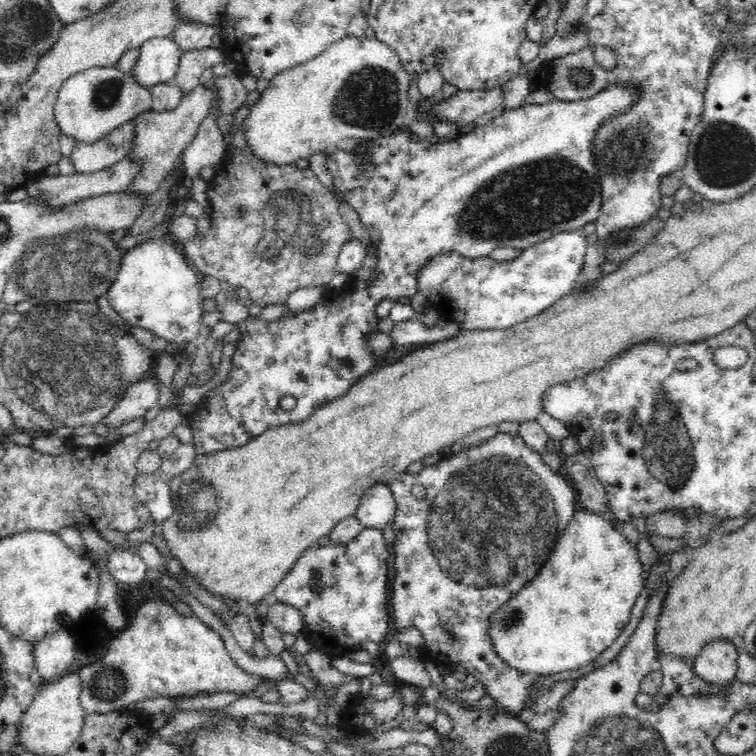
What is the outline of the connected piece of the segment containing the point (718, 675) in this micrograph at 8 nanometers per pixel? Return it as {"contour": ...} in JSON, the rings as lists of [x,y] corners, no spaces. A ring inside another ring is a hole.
{"contour":[[[730,639],[711,640],[693,659],[695,674],[709,684],[726,685],[737,679],[739,652]]]}

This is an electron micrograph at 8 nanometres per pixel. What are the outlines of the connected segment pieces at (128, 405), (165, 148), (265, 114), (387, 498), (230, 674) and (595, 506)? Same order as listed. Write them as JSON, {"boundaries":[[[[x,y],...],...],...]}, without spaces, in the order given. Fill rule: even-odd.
{"boundaries":[[[[156,377],[131,384],[122,400],[103,418],[108,428],[120,428],[126,422],[142,418],[158,402],[159,382]]],[[[198,84],[192,92],[183,95],[180,104],[174,110],[164,112],[150,110],[139,114],[133,120],[135,124],[134,144],[127,158],[139,162],[141,169],[133,178],[130,188],[124,192],[128,195],[150,196],[158,190],[172,169],[175,170],[182,166],[183,151],[197,135],[200,123],[209,113],[216,93],[218,93],[217,88]]],[[[349,34],[342,38],[342,40],[330,44],[324,52],[315,56],[312,60],[307,60],[304,64],[298,64],[294,68],[282,71],[272,78],[268,87],[261,92],[258,101],[250,108],[250,113],[243,121],[242,127],[247,145],[254,153],[254,156],[257,156],[259,160],[263,160],[264,162],[269,162],[270,164],[295,164],[296,160],[300,160],[300,158],[309,159],[316,152],[323,152],[327,156],[340,145],[344,145],[347,140],[371,140],[381,136],[388,136],[390,133],[399,131],[400,127],[404,127],[406,116],[408,116],[408,106],[410,106],[410,101],[408,101],[410,76],[408,74],[409,72],[406,72],[401,65],[400,57],[396,52],[383,42],[380,42],[376,36],[370,38],[367,35],[352,36]]],[[[389,483],[373,484],[360,499],[355,517],[366,528],[383,529],[392,522],[397,508]]],[[[160,600],[148,602],[138,610],[136,620],[109,645],[107,653],[95,664],[90,664],[86,669],[79,670],[79,678],[82,682],[81,706],[88,713],[107,714],[108,712],[129,708],[136,702],[150,700],[155,692],[162,692],[162,697],[180,698],[198,694],[215,692],[231,692],[237,694],[253,694],[256,688],[266,684],[262,676],[256,676],[245,672],[237,666],[236,661],[230,657],[221,634],[212,629],[196,615],[185,616],[178,613],[175,607],[164,604]],[[152,680],[162,680],[164,688],[152,690]]],[[[579,452],[563,457],[562,467],[570,474],[572,488],[577,494],[579,507],[612,519],[612,511],[608,507],[606,489],[595,475],[590,459]]]]}

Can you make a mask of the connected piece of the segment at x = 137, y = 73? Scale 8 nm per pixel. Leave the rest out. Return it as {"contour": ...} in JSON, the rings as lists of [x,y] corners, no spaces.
{"contour":[[[173,37],[147,40],[140,48],[140,56],[132,75],[144,88],[174,81],[182,52]]]}

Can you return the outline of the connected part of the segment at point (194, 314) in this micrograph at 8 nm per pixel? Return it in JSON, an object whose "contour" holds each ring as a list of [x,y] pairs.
{"contour":[[[165,236],[148,240],[125,252],[121,270],[106,298],[128,325],[143,328],[169,343],[186,345],[204,328],[200,275],[188,265],[184,254]]]}

